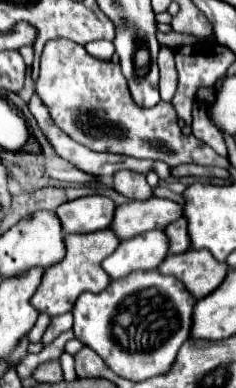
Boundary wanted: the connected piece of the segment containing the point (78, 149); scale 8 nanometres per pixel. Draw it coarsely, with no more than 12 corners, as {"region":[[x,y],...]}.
{"region":[[37,95],[29,111],[61,159],[105,177],[119,169],[171,177],[163,161],[95,153],[53,125]]}

